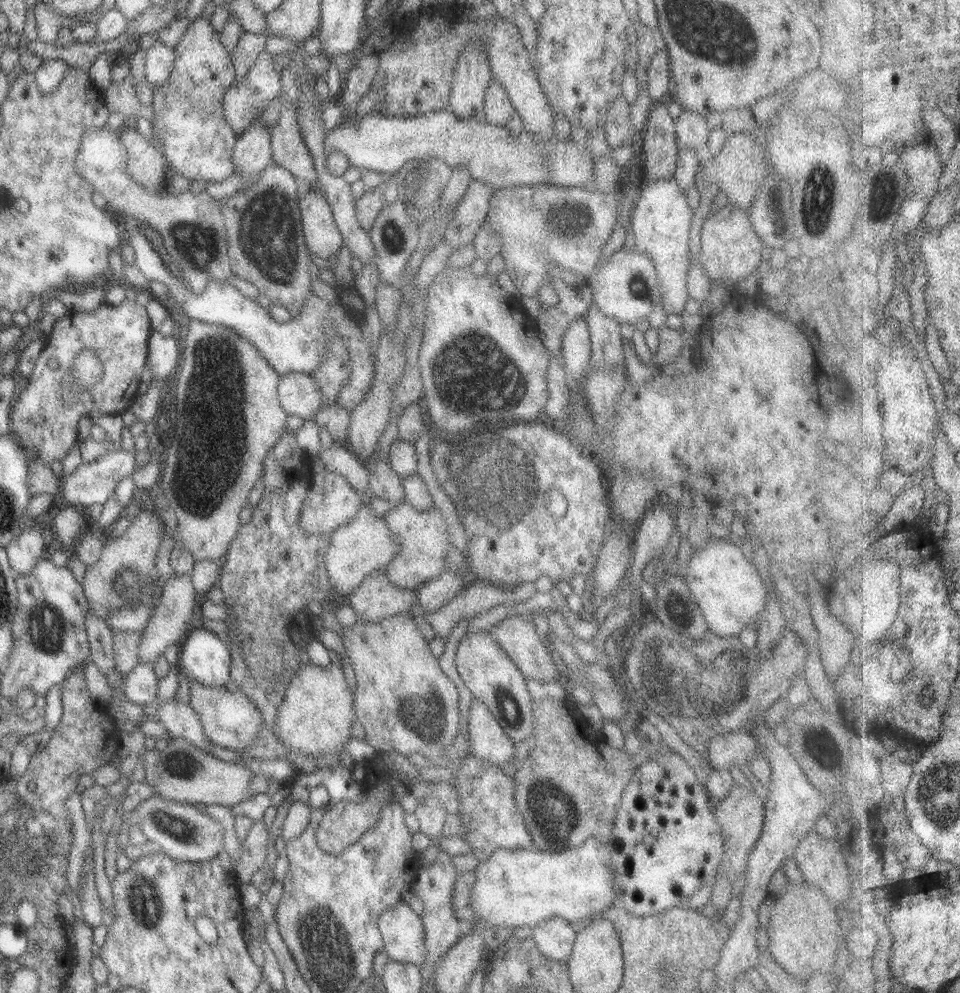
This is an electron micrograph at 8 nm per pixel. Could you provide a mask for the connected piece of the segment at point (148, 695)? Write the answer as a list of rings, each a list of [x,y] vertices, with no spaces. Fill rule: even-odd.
[[[136,664],[122,679],[122,693],[133,704],[144,706],[156,700],[158,678],[153,674],[152,665]]]

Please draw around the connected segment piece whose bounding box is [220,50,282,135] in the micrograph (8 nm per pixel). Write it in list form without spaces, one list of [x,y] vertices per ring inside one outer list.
[[[263,50],[245,75],[227,87],[220,98],[222,117],[226,120],[227,126],[238,135],[256,122],[268,102],[275,98],[282,98],[279,80],[280,74],[273,68],[272,55]]]

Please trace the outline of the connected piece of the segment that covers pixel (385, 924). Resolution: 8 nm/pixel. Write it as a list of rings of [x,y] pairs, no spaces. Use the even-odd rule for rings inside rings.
[[[403,902],[397,903],[393,908],[387,909],[379,914],[376,922],[381,942],[382,951],[385,952],[389,961],[415,964],[419,966],[426,957],[423,927],[421,919]]]

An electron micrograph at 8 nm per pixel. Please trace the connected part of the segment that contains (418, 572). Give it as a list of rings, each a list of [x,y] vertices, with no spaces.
[[[401,502],[387,509],[382,519],[399,541],[399,550],[383,568],[391,584],[415,592],[424,582],[444,570],[444,552],[449,544],[446,521],[433,504],[425,512],[417,512],[407,503]]]

